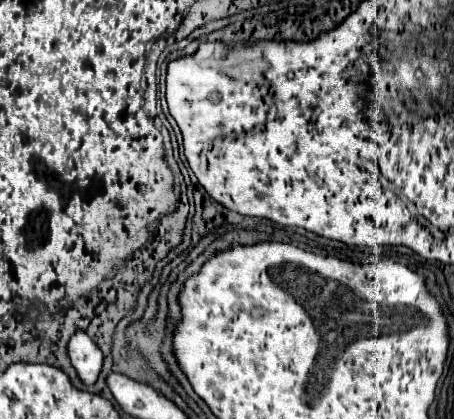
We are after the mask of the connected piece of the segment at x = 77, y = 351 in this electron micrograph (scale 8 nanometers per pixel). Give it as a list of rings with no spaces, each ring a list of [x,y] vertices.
[[[76,331],[70,337],[66,349],[70,363],[78,373],[78,379],[84,385],[94,385],[102,369],[102,351],[96,347],[96,343],[84,331]]]

